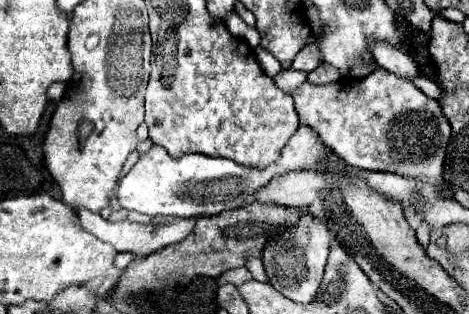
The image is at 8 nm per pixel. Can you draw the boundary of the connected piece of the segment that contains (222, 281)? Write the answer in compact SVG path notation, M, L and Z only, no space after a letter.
M238 267L238 269L230 269L228 273L222 273L216 281L218 281L218 285L226 285L226 283L230 283L230 285L240 287L242 283L246 283L246 281L250 281L250 279L252 279L252 275L248 273L248 269Z

